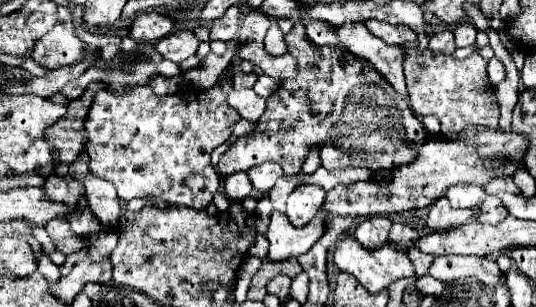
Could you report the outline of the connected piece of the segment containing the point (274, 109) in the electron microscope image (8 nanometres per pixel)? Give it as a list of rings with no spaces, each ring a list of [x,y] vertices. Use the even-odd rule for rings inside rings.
[[[295,22],[293,30],[285,34],[285,44],[297,58],[299,74],[295,80],[285,80],[267,98],[267,108],[257,120],[257,130],[245,138],[237,138],[221,158],[219,172],[223,176],[245,172],[263,162],[279,162],[285,178],[301,172],[311,146],[321,146],[321,160],[325,168],[339,166],[367,166],[373,170],[395,168],[411,162],[423,140],[427,138],[425,126],[409,110],[389,82],[361,58],[341,52],[331,46],[317,48],[305,34],[305,26]],[[381,130],[381,150],[373,148],[375,136]],[[387,140],[397,140],[397,152],[389,154]]]

